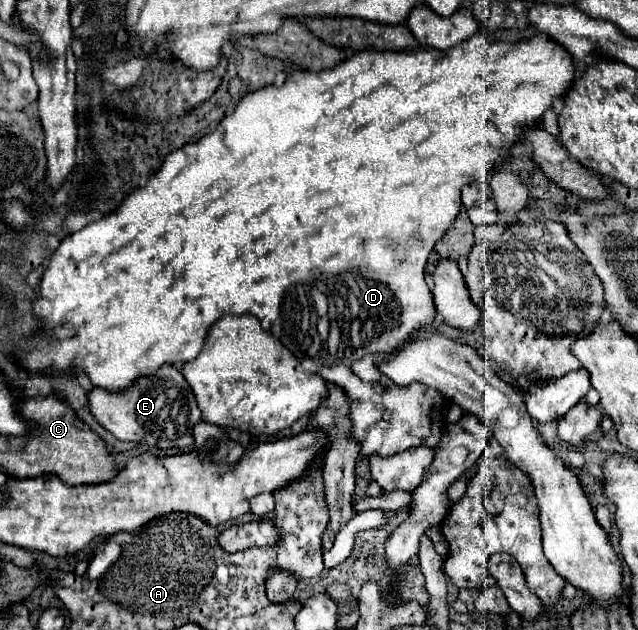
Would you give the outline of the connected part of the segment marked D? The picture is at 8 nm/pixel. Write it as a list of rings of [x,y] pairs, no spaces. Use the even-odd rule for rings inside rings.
[[[528,26],[524,30],[486,30],[480,28],[472,38],[460,42],[458,46],[450,50],[434,50],[434,48],[418,48],[418,50],[364,50],[354,54],[352,58],[342,60],[340,64],[332,68],[324,68],[318,72],[294,72],[288,76],[288,80],[278,86],[266,86],[258,88],[254,92],[248,92],[240,98],[238,106],[226,114],[220,120],[220,126],[206,134],[202,140],[194,144],[184,144],[182,148],[170,152],[164,158],[164,166],[160,172],[148,180],[144,188],[134,190],[112,214],[98,222],[90,222],[78,232],[68,234],[60,246],[52,252],[50,262],[44,270],[42,282],[40,282],[40,300],[34,304],[34,314],[42,320],[44,332],[30,342],[24,342],[16,350],[18,366],[30,370],[30,372],[44,372],[48,368],[54,370],[68,370],[68,368],[84,368],[90,382],[94,386],[102,386],[104,390],[124,390],[128,384],[132,384],[138,376],[156,372],[162,364],[186,364],[192,358],[196,358],[202,350],[202,344],[208,336],[208,330],[212,324],[226,316],[226,314],[252,314],[260,318],[260,324],[264,330],[272,332],[276,338],[282,338],[282,344],[290,348],[290,352],[304,364],[306,370],[320,374],[324,380],[340,386],[348,400],[368,400],[370,398],[370,386],[362,382],[358,376],[352,374],[350,366],[352,362],[364,358],[366,354],[378,354],[386,352],[390,354],[388,362],[380,364],[380,370],[398,386],[408,386],[412,382],[426,384],[440,394],[444,394],[448,400],[464,408],[464,412],[476,414],[490,434],[500,442],[500,446],[506,452],[506,458],[512,466],[528,474],[534,494],[538,498],[540,508],[540,520],[542,520],[542,544],[544,554],[550,560],[550,564],[564,576],[570,584],[576,588],[588,592],[592,600],[596,600],[602,606],[608,606],[612,602],[620,602],[622,598],[622,564],[608,540],[608,534],[604,528],[596,522],[596,516],[592,512],[592,506],[582,490],[580,480],[576,474],[568,468],[564,460],[560,460],[544,442],[542,434],[532,426],[532,420],[524,406],[524,396],[520,390],[516,390],[512,384],[504,382],[480,354],[466,344],[458,344],[450,338],[444,338],[440,334],[426,334],[428,338],[412,342],[412,330],[418,330],[422,326],[432,326],[432,320],[436,316],[432,292],[424,280],[424,266],[426,260],[434,248],[434,244],[444,236],[444,232],[452,226],[456,220],[462,200],[460,192],[466,184],[484,184],[488,176],[492,174],[496,162],[500,158],[510,156],[510,148],[520,142],[526,128],[534,128],[540,124],[546,110],[552,108],[554,98],[562,98],[568,94],[568,90],[574,84],[574,62],[572,56],[554,42],[548,34],[542,30],[536,30],[534,26]],[[316,288],[326,296],[328,300],[328,322],[318,322],[316,314]]]

